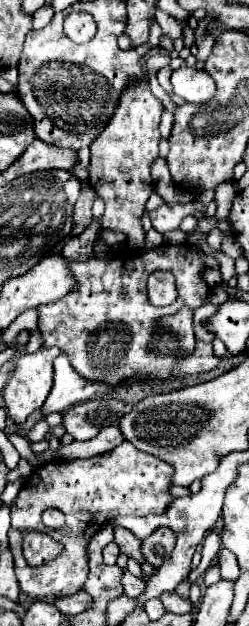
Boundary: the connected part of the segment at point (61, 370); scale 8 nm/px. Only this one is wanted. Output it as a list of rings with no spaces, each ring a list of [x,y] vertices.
[[[60,354],[54,360],[54,386],[40,410],[44,416],[52,412],[64,412],[70,406],[92,400],[96,398],[96,394],[104,394],[104,392],[108,392],[106,386],[102,388],[96,382],[84,382],[84,378],[80,378],[80,374],[72,370],[68,356]]]

